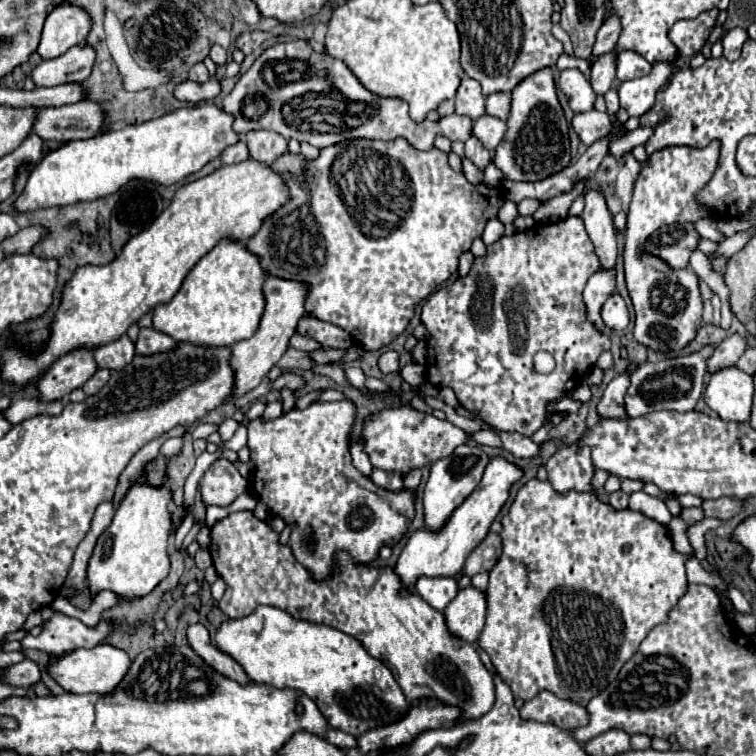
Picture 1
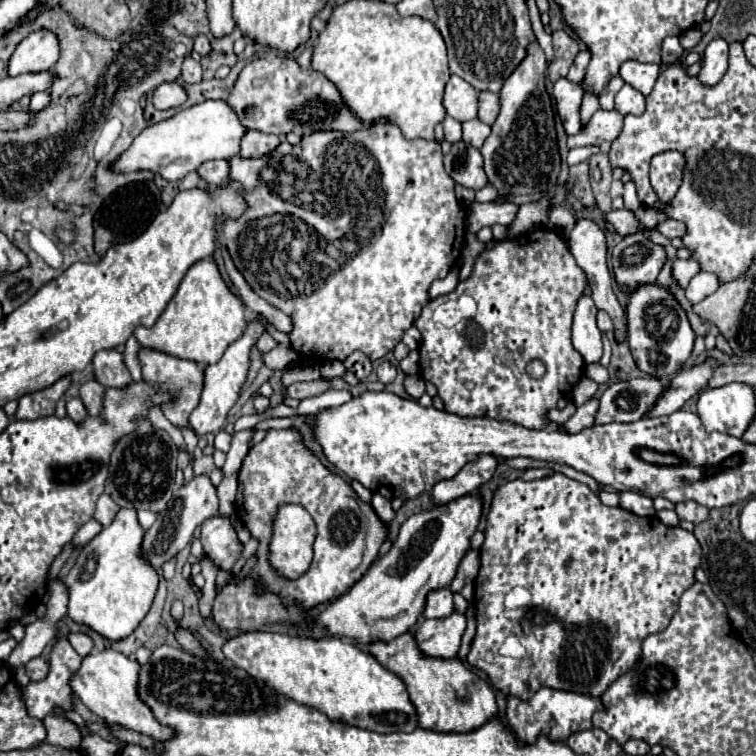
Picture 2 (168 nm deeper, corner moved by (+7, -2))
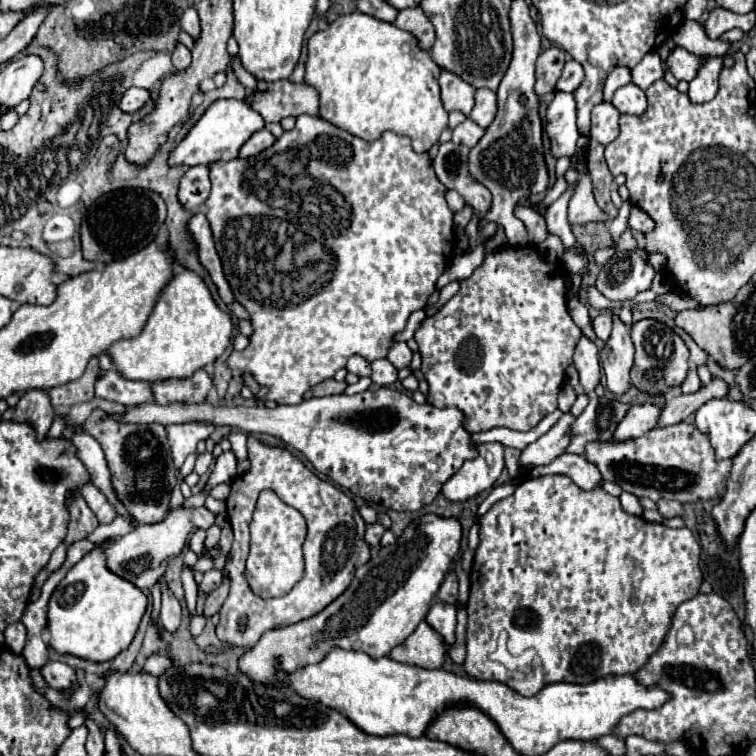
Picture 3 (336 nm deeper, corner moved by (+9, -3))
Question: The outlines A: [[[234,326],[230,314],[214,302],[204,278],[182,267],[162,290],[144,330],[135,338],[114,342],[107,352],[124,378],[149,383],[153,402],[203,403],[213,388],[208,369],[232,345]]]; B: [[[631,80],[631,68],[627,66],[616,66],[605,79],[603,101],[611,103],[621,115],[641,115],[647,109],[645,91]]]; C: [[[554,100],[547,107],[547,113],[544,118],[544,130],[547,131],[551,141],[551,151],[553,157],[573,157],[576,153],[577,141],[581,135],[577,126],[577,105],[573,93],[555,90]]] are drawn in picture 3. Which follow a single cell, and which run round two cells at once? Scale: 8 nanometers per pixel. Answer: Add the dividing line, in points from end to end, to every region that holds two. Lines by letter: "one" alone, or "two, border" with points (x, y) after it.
A: two, border (207, 369), (200, 368), (185, 377), (170, 377), (149, 383)
B: two, border (631, 83), (622, 85), (612, 95), (611, 102)
C: one

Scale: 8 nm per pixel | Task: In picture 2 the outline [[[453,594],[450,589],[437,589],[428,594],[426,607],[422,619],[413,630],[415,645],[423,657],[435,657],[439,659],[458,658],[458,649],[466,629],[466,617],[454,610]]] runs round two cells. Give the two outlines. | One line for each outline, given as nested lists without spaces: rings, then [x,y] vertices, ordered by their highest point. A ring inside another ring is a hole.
[[[437,589],[428,594],[426,607],[422,618],[444,619],[454,612],[453,594],[450,589]]]
[[[458,611],[444,619],[420,619],[413,636],[423,657],[458,658],[467,619]]]

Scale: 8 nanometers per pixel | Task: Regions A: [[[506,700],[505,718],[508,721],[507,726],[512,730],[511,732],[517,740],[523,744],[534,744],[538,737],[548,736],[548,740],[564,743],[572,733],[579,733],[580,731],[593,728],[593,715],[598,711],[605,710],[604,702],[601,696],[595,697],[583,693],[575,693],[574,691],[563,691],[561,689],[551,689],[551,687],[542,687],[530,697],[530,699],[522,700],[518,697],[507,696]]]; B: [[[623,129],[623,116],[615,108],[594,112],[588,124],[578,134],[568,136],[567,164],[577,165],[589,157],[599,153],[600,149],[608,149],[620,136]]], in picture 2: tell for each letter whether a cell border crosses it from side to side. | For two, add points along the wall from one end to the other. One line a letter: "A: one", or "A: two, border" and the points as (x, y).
A: one
B: two, border (600, 148), (593, 144), (574, 147), (569, 150)

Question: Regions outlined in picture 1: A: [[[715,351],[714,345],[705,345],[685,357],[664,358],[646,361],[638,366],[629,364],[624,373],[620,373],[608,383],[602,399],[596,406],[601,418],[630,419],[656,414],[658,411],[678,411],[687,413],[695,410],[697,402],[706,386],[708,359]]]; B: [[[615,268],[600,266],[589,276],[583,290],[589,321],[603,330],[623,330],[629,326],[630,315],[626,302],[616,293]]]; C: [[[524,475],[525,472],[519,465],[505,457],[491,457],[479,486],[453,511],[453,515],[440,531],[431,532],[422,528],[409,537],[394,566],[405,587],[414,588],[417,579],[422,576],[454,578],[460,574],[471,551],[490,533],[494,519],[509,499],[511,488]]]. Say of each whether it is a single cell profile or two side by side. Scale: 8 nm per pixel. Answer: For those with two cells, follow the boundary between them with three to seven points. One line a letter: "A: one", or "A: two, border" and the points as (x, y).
A: two, border (638, 366), (630, 375), (629, 384), (623, 397), (624, 409), (630, 417)
B: two, border (614, 292), (602, 303), (599, 312), (602, 323), (607, 329)
C: one

